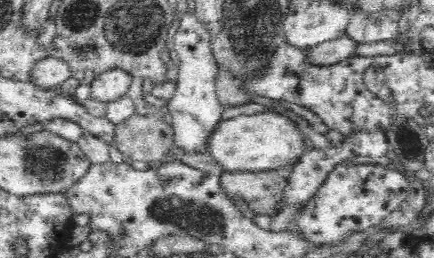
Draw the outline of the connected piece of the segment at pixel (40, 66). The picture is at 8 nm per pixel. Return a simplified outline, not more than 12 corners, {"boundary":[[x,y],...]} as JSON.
{"boundary":[[50,55],[30,69],[30,82],[42,90],[72,77],[71,67]]}

